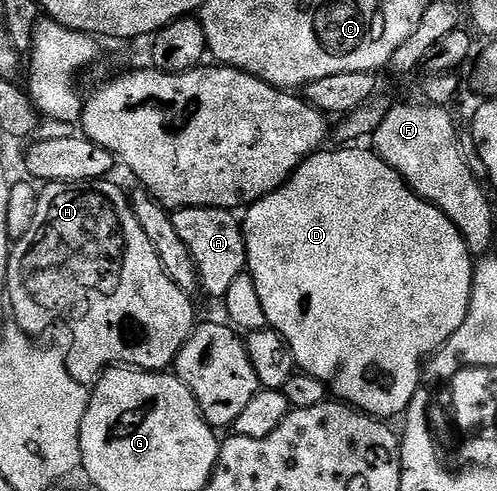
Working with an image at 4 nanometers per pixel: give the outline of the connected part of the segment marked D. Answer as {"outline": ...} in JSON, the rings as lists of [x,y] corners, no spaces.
{"outline":[[[323,148],[323,149],[320,149],[320,150],[319,150],[319,151],[318,151],[318,152],[316,152],[316,153],[313,153],[313,154],[310,154],[310,155],[309,155],[309,157],[307,157],[307,159],[306,159],[306,160],[305,160],[305,161],[304,161],[304,162],[302,162],[302,164],[300,164],[300,165],[299,165],[299,167],[298,167],[298,168],[297,168],[297,169],[296,169],[296,170],[294,170],[294,171],[293,171],[293,173],[292,173],[292,174],[291,174],[291,177],[290,177],[290,178],[288,178],[288,179],[287,179],[287,181],[286,181],[286,182],[284,182],[284,183],[283,183],[283,185],[282,185],[282,186],[279,186],[279,187],[278,187],[278,188],[276,188],[276,189],[275,189],[275,190],[274,190],[274,192],[273,192],[273,193],[271,193],[271,194],[266,194],[266,195],[265,195],[265,196],[264,196],[264,198],[259,198],[259,199],[258,199],[258,200],[256,200],[256,201],[255,201],[255,202],[254,202],[254,203],[253,203],[253,204],[252,204],[252,205],[251,205],[251,206],[249,206],[249,207],[246,207],[246,210],[245,210],[245,213],[244,213],[244,214],[247,214],[247,215],[245,215],[245,216],[244,216],[244,215],[242,215],[242,218],[241,218],[241,225],[242,225],[242,227],[243,227],[243,239],[244,239],[244,240],[245,240],[245,244],[246,244],[246,245],[247,245],[247,268],[246,268],[246,273],[249,273],[249,274],[251,274],[251,275],[252,275],[252,276],[253,276],[253,284],[257,284],[257,296],[261,296],[261,308],[265,308],[265,316],[266,316],[266,317],[267,317],[267,324],[268,324],[268,327],[270,327],[270,329],[273,329],[273,330],[275,330],[275,331],[277,331],[277,333],[278,333],[278,334],[279,334],[279,335],[281,335],[281,337],[282,337],[282,338],[283,338],[283,339],[285,339],[285,341],[286,341],[286,342],[287,342],[287,343],[288,343],[288,344],[289,344],[289,348],[290,348],[290,349],[291,349],[291,351],[292,351],[292,352],[293,352],[293,356],[294,356],[294,357],[295,357],[295,365],[296,365],[296,367],[298,367],[298,369],[299,369],[299,370],[300,370],[300,371],[302,371],[302,373],[305,373],[305,374],[307,374],[307,375],[309,375],[309,377],[311,377],[311,378],[316,378],[316,379],[317,379],[317,380],[321,380],[321,381],[322,381],[322,382],[325,382],[325,383],[328,383],[328,384],[329,384],[329,390],[330,390],[330,393],[331,393],[331,394],[332,394],[332,395],[334,395],[334,397],[335,397],[335,398],[336,398],[336,399],[338,399],[338,401],[341,401],[341,402],[345,402],[345,403],[347,403],[347,405],[349,405],[349,406],[353,406],[353,407],[355,407],[355,409],[356,409],[356,410],[362,410],[362,411],[363,411],[363,413],[364,413],[364,414],[370,414],[370,415],[371,415],[371,417],[373,417],[373,418],[377,418],[377,419],[380,419],[380,420],[392,420],[392,419],[391,419],[391,418],[395,418],[395,417],[397,417],[397,418],[396,418],[396,419],[398,419],[398,418],[399,418],[399,417],[400,417],[400,416],[403,416],[403,415],[406,415],[406,412],[407,412],[407,409],[408,409],[408,408],[409,408],[409,404],[410,404],[410,403],[411,403],[411,401],[412,401],[412,400],[413,400],[413,396],[414,396],[414,395],[415,395],[415,394],[416,394],[416,392],[418,392],[418,391],[419,391],[419,389],[421,389],[421,382],[419,382],[419,374],[420,374],[420,378],[421,378],[421,371],[422,371],[422,370],[423,370],[423,369],[424,369],[424,366],[425,366],[425,360],[427,360],[427,359],[430,359],[430,358],[431,358],[431,357],[432,357],[432,355],[434,355],[434,354],[435,354],[435,353],[436,353],[436,352],[438,352],[438,351],[440,351],[440,350],[442,350],[442,348],[443,348],[443,346],[444,346],[444,345],[445,345],[445,344],[446,344],[446,343],[447,343],[447,342],[448,342],[448,340],[450,340],[450,338],[451,338],[451,337],[452,337],[452,336],[453,336],[453,332],[457,332],[457,328],[461,328],[461,324],[462,324],[462,323],[463,323],[463,321],[464,321],[464,320],[465,320],[465,316],[466,316],[466,315],[467,315],[467,313],[468,313],[468,312],[469,312],[469,304],[470,304],[470,303],[471,303],[471,285],[472,285],[472,284],[473,284],[473,276],[474,276],[474,275],[475,275],[475,268],[474,268],[474,265],[473,265],[473,255],[472,255],[472,252],[471,252],[471,249],[470,249],[470,248],[468,248],[468,247],[467,247],[467,245],[466,245],[466,244],[465,244],[465,240],[464,240],[464,239],[463,239],[463,237],[462,237],[462,236],[461,236],[461,232],[460,232],[460,231],[459,231],[459,230],[458,230],[458,229],[457,229],[457,228],[456,228],[456,227],[455,227],[455,226],[454,226],[454,224],[453,224],[453,223],[452,223],[452,222],[451,222],[451,221],[450,221],[450,220],[449,220],[449,216],[445,216],[445,215],[444,215],[444,214],[442,214],[442,212],[441,212],[441,211],[439,211],[439,209],[438,209],[438,208],[437,208],[437,207],[435,207],[435,206],[434,206],[434,205],[433,205],[433,204],[429,204],[429,203],[428,203],[428,202],[427,202],[427,201],[425,201],[425,200],[424,200],[424,199],[423,199],[423,198],[422,198],[422,197],[421,197],[421,196],[417,196],[417,195],[416,195],[416,194],[415,194],[415,193],[414,193],[414,192],[412,192],[412,190],[411,190],[411,189],[410,189],[410,188],[408,188],[408,187],[407,187],[407,181],[405,181],[405,180],[404,180],[404,179],[403,179],[403,177],[402,177],[402,176],[401,176],[401,175],[400,175],[400,174],[398,174],[398,172],[397,172],[397,171],[395,171],[395,170],[394,170],[394,169],[393,169],[393,168],[389,168],[389,164],[385,164],[385,160],[381,160],[381,159],[380,159],[380,158],[379,158],[379,156],[378,156],[378,154],[376,154],[376,153],[374,153],[374,152],[372,152],[372,151],[371,151],[371,150],[370,150],[370,149],[367,149],[367,150],[368,150],[368,151],[367,151],[367,150],[355,150],[355,149],[359,149],[359,148],[335,148],[335,149],[339,149],[339,150],[327,150],[327,149],[328,149],[328,148]]]}

